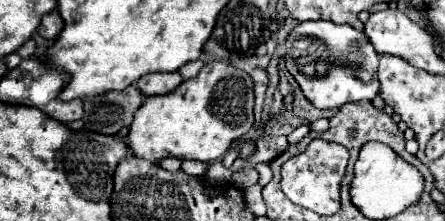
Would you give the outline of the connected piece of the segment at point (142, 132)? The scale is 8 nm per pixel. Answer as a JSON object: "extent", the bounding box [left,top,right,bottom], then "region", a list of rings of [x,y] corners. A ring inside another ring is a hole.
{"extent":[126,61,254,163],"region":[[[210,61],[192,79],[186,79],[172,95],[146,97],[130,125],[126,137],[136,157],[158,161],[164,155],[178,159],[196,159],[204,163],[218,161],[230,143],[254,127],[254,83],[248,73],[232,67],[228,61]]]}

